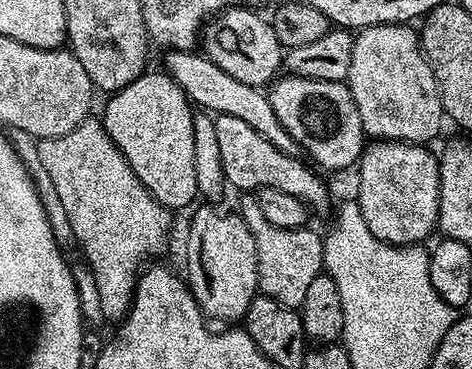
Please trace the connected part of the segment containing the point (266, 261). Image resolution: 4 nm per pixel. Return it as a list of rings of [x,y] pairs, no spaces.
[[[254,197],[245,199],[237,207],[237,213],[249,228],[257,248],[259,290],[277,300],[277,304],[302,307],[309,284],[313,284],[318,274],[324,273],[323,238],[315,235],[311,228],[290,230],[277,228],[277,224],[269,224]]]

